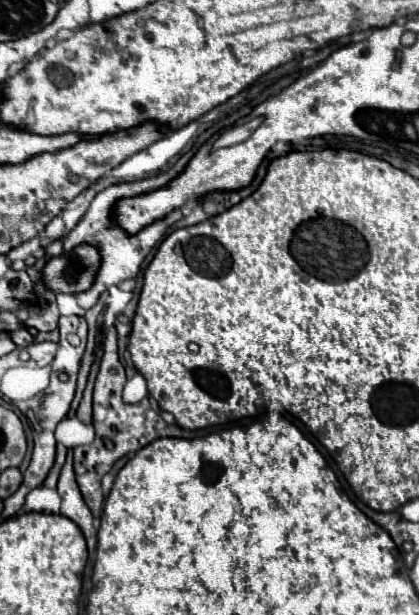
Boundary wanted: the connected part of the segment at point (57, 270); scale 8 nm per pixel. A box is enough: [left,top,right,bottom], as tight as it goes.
[39,244,99,294]

